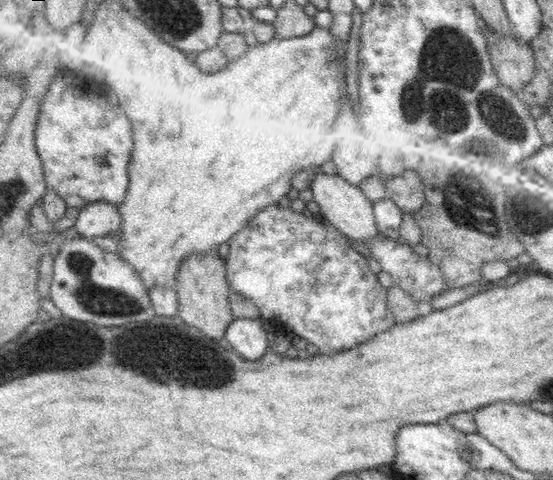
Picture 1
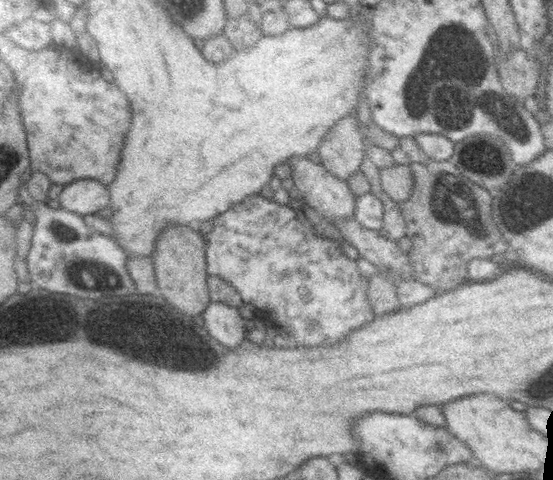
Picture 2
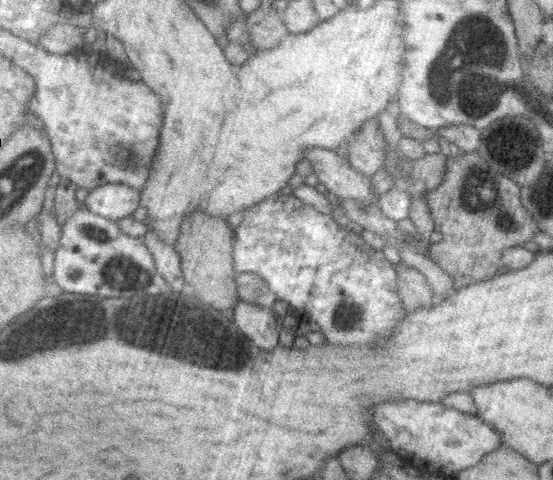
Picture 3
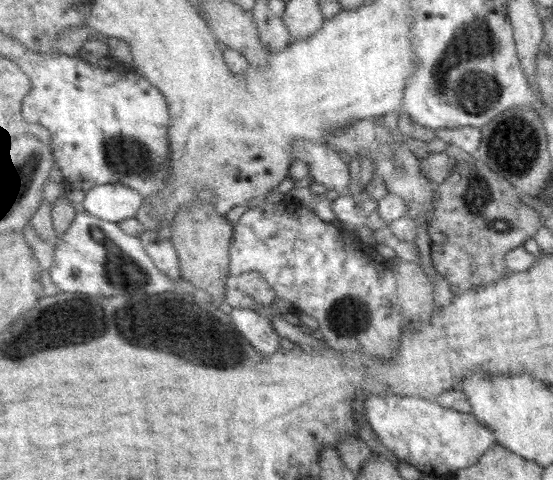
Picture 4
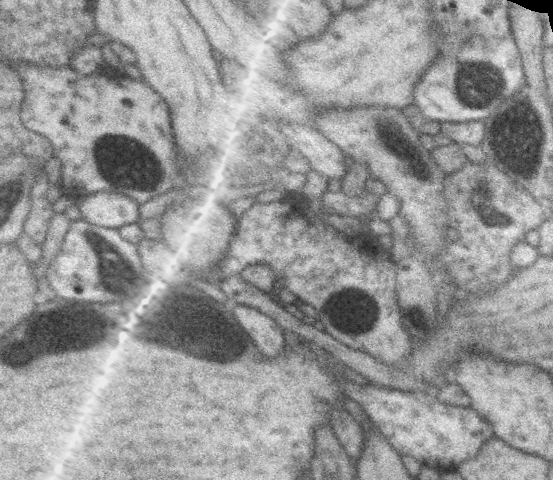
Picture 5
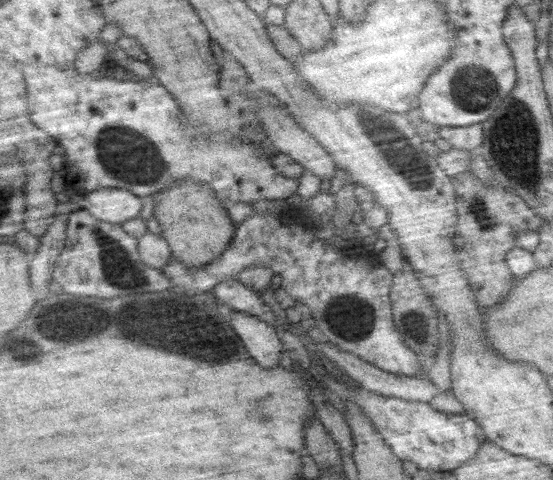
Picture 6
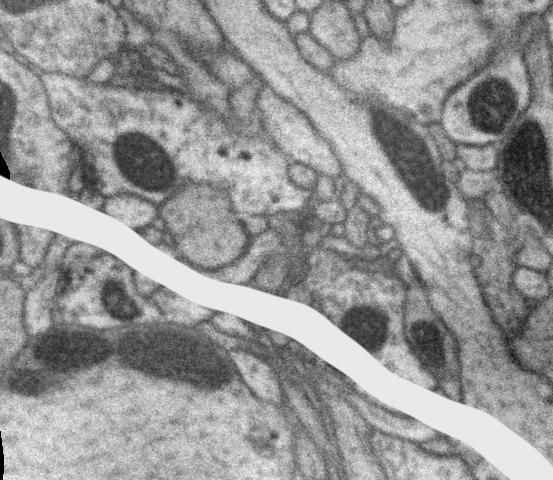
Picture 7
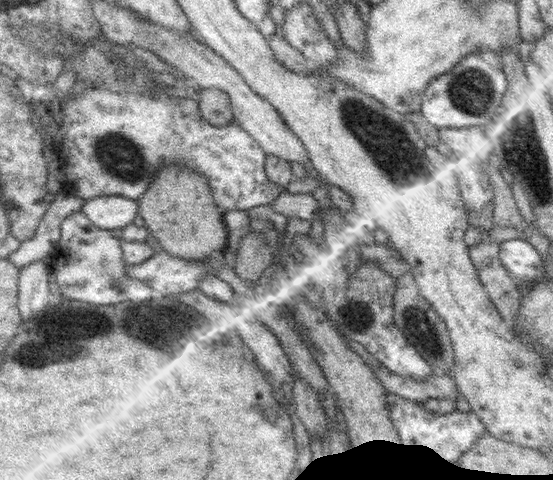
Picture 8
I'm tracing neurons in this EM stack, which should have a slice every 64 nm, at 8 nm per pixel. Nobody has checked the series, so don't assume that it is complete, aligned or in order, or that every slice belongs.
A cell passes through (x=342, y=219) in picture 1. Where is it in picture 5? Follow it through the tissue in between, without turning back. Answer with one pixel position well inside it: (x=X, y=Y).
(x=327, y=158)

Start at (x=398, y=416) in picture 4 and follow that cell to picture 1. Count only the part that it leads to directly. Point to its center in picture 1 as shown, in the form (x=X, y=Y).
(x=434, y=454)

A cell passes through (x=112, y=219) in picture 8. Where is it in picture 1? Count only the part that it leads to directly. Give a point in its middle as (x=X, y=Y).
(x=100, y=220)

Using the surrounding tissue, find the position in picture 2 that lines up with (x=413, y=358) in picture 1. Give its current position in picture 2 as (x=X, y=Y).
(x=391, y=350)

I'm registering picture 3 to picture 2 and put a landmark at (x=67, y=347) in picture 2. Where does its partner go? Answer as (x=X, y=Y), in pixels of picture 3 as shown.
(x=101, y=349)

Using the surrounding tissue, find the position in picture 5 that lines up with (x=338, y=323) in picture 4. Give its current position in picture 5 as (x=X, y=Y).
(x=341, y=317)

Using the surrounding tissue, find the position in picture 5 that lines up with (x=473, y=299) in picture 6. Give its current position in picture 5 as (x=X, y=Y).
(x=476, y=293)

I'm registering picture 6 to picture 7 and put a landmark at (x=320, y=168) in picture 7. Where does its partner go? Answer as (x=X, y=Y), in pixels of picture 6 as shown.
(x=302, y=159)

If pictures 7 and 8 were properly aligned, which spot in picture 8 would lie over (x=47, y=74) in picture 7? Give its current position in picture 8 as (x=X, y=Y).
(x=23, y=75)

